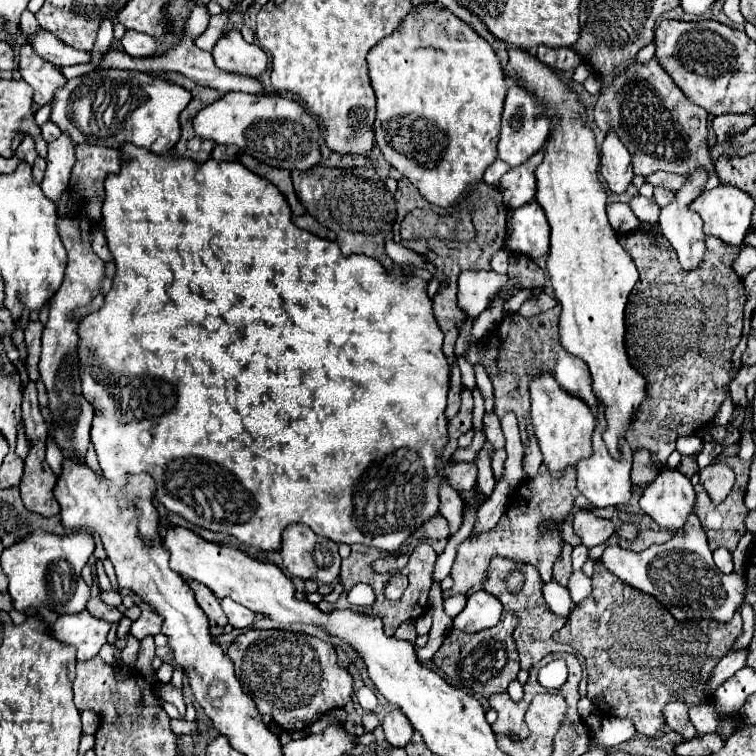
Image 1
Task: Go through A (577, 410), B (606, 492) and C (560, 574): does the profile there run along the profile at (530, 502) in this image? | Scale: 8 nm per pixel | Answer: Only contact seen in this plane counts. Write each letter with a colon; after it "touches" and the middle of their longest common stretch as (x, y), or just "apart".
A: touches (553, 475)
B: touches (576, 480)
C: touches (556, 560)

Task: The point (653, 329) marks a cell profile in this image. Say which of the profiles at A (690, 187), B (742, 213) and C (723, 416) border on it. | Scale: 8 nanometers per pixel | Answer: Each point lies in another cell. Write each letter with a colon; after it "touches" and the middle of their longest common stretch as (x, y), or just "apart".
A: touches (700, 262)
B: touches (722, 241)
C: touches (717, 409)

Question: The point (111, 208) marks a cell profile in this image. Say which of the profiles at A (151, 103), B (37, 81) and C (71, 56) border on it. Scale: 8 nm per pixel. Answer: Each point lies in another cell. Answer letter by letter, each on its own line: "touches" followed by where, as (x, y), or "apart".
A: touches (144, 148)
B: apart
C: apart

